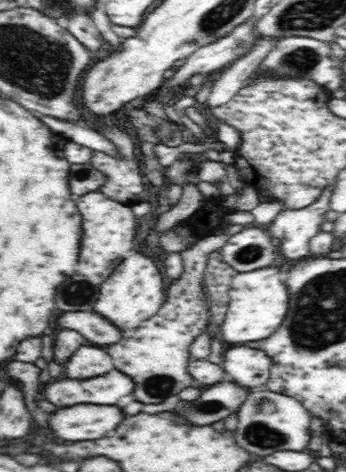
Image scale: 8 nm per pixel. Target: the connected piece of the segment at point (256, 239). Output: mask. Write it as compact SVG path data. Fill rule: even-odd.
M260 227L245 228L232 235L220 251L226 264L242 273L278 263L276 241L272 233Z

